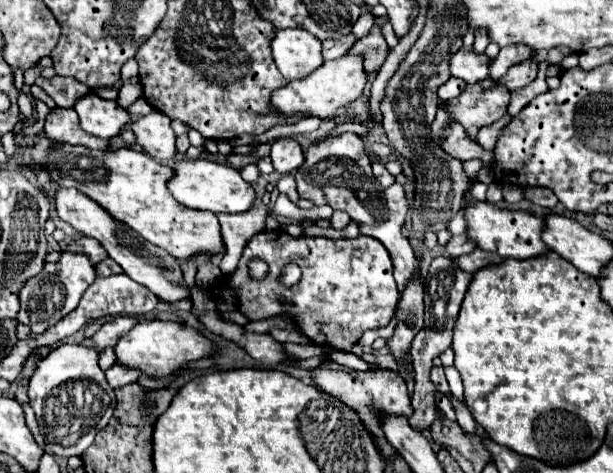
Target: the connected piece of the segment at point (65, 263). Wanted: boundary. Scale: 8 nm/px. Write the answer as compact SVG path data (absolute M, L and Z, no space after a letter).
M62 251L62 257L58 263L46 263L42 273L38 273L38 277L32 277L30 281L26 281L26 285L20 293L18 321L28 325L32 329L32 333L36 333L36 335L48 331L62 317L66 317L72 309L76 309L84 291L90 287L90 283L94 279L96 279L94 267L84 253Z

